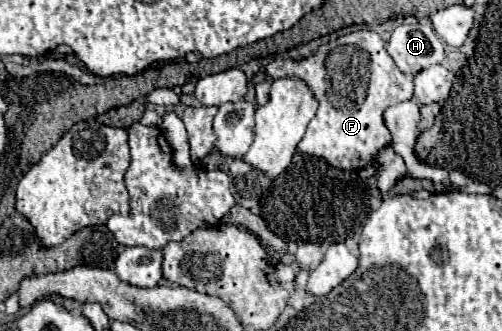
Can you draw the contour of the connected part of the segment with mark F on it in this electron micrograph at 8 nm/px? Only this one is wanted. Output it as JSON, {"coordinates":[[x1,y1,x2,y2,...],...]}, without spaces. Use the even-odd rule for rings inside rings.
{"coordinates":[[353,31,337,37,299,61,271,59,265,65,265,73,271,79,297,77,309,85,319,101,319,109,297,149,313,157,323,157,331,167,341,171,359,171,373,165,377,153,392,140,383,121,385,109,413,97,413,79,395,67,385,51,385,41,373,31],[373,53,381,53,383,59,373,59]]}

